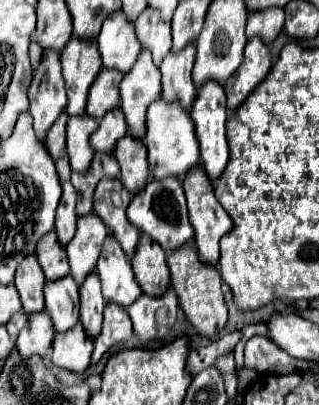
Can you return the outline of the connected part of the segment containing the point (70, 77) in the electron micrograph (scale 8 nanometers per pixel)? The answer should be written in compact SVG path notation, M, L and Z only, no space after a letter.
M72 39L68 47L64 47L60 61L68 93L66 111L70 117L82 117L86 113L86 97L90 85L102 69L102 63L98 59L98 45L94 41L90 47L86 47L86 43L74 43Z

